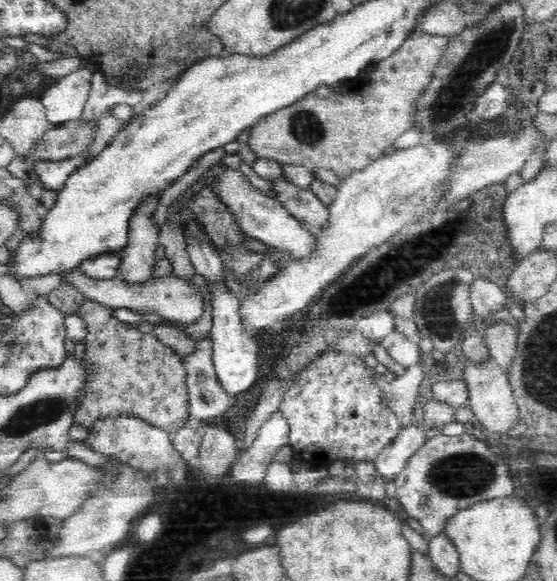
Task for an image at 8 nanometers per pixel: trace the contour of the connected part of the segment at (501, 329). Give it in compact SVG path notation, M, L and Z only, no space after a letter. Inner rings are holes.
M498 322L491 325L484 335L489 354L501 367L504 373L508 373L514 357L516 357L518 331L512 328L508 322Z

